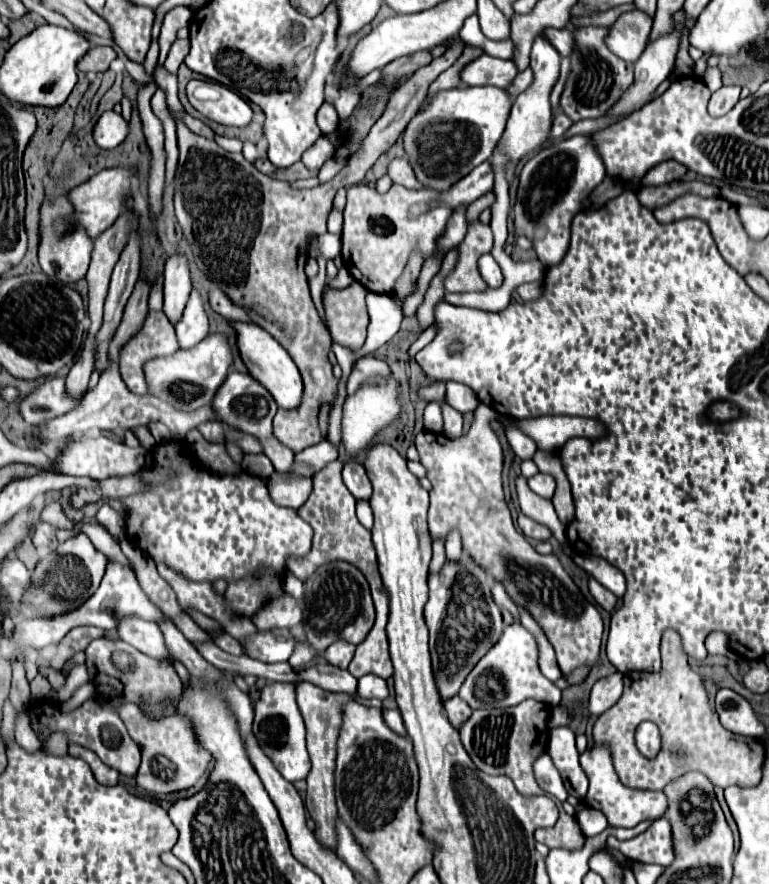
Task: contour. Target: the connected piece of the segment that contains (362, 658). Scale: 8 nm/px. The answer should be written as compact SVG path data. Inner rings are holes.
M374 599L376 605L376 623L368 637L356 647L356 655L348 667L354 677L362 677L374 673L382 679L392 677L392 661L388 653L388 637L386 637L386 623L388 623L388 599Z

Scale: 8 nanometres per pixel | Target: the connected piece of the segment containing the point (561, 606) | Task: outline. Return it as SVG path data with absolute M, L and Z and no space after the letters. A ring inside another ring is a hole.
M480 403L474 411L470 431L456 441L430 431L416 433L414 445L426 469L426 477L432 483L428 509L430 537L432 541L446 541L452 529L460 531L462 549L476 565L486 569L496 581L502 581L510 599L518 607L524 607L542 627L556 651L562 673L570 673L584 663L594 665L600 653L602 617L596 607L584 599L556 555L536 553L526 537L516 531L502 489L504 455L496 433L490 429L490 419L494 419L494 411Z

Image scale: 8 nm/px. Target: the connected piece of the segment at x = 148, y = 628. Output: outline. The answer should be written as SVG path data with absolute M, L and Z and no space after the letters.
M126 615L122 619L118 619L118 627L116 633L120 635L122 641L134 645L136 649L140 649L142 653L154 657L154 659L170 659L174 661L174 657L168 653L168 649L164 649L164 637L160 637L160 629L156 629L156 623L152 621L144 621L142 617L132 617Z

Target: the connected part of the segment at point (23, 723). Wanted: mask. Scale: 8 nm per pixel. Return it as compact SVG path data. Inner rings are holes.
M24 711L18 715L16 727L14 727L14 739L16 739L16 743L18 743L20 747L24 747L26 751L36 751L36 749L40 749L38 735L32 730L29 718Z

